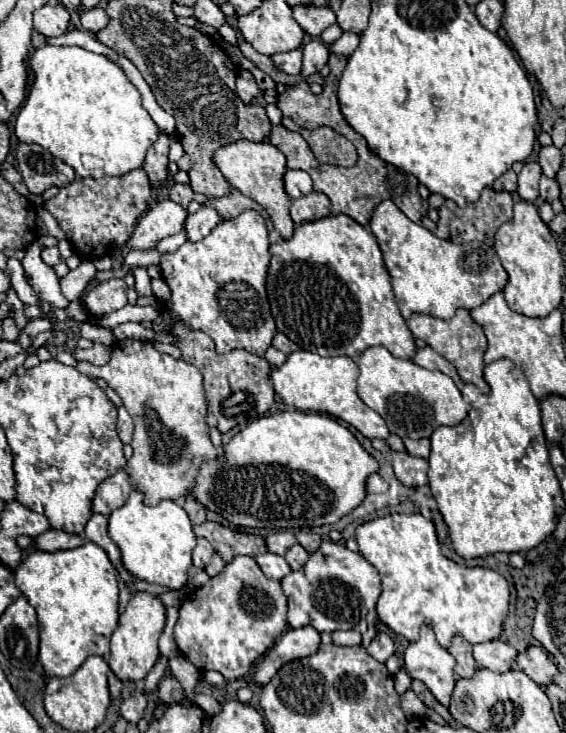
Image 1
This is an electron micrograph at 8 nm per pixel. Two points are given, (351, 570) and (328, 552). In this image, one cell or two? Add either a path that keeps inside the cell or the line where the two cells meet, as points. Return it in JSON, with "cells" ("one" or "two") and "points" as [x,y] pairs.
{"cells":"one","points":[[350,556]]}

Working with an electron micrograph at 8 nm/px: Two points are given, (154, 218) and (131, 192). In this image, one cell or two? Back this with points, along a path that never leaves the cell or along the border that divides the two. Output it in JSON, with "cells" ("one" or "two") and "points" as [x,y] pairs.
{"cells":"two","points":[[114,254],[131,237],[138,220],[147,213],[156,200]]}

